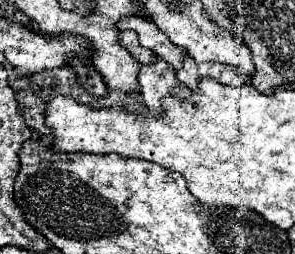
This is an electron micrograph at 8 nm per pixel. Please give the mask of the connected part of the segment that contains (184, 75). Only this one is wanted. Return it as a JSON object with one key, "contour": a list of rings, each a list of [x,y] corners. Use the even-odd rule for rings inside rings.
{"contour":[[[185,58],[183,68],[177,72],[177,78],[179,78],[181,82],[185,82],[191,92],[199,92],[197,84],[199,84],[199,80],[201,80],[201,74],[199,74],[199,66],[197,66],[197,62],[195,62],[193,58]]]}

